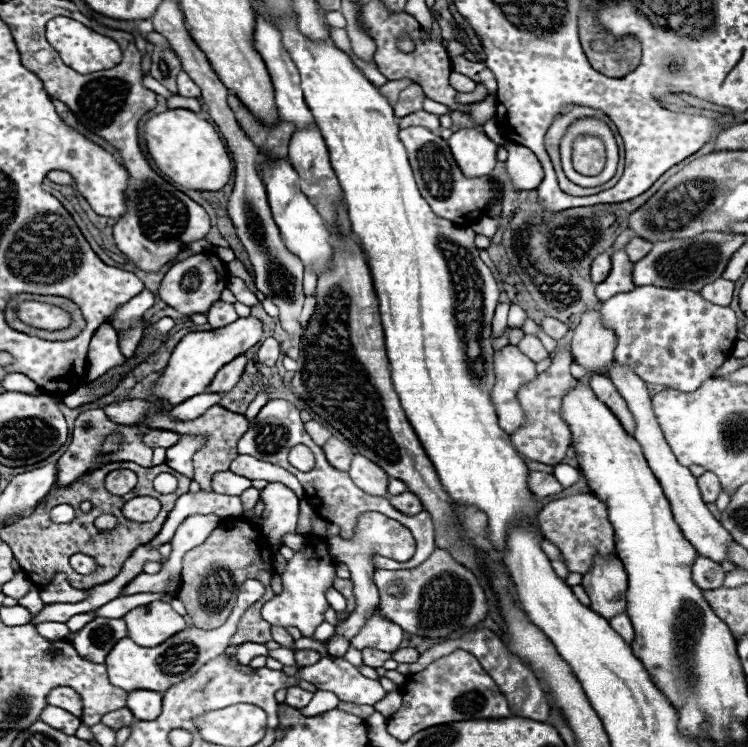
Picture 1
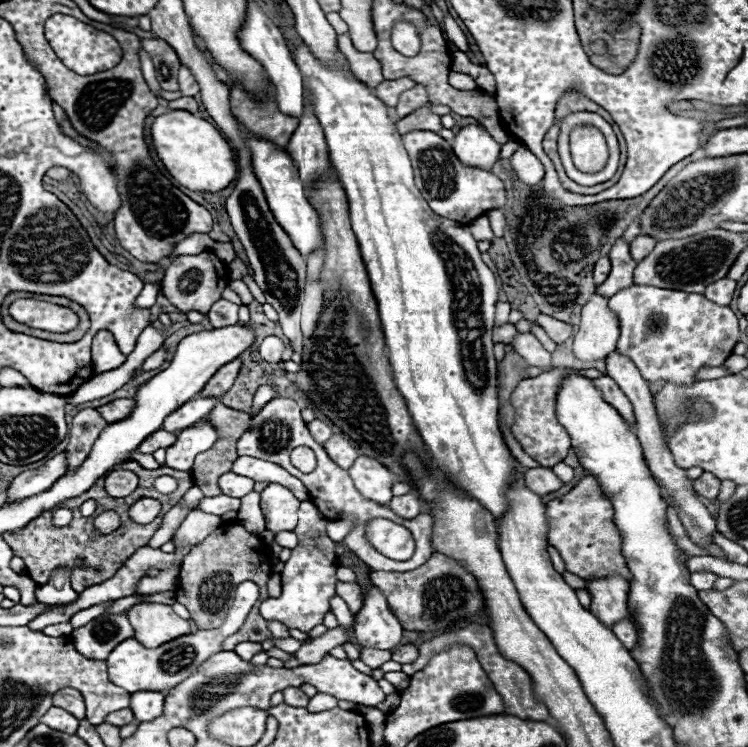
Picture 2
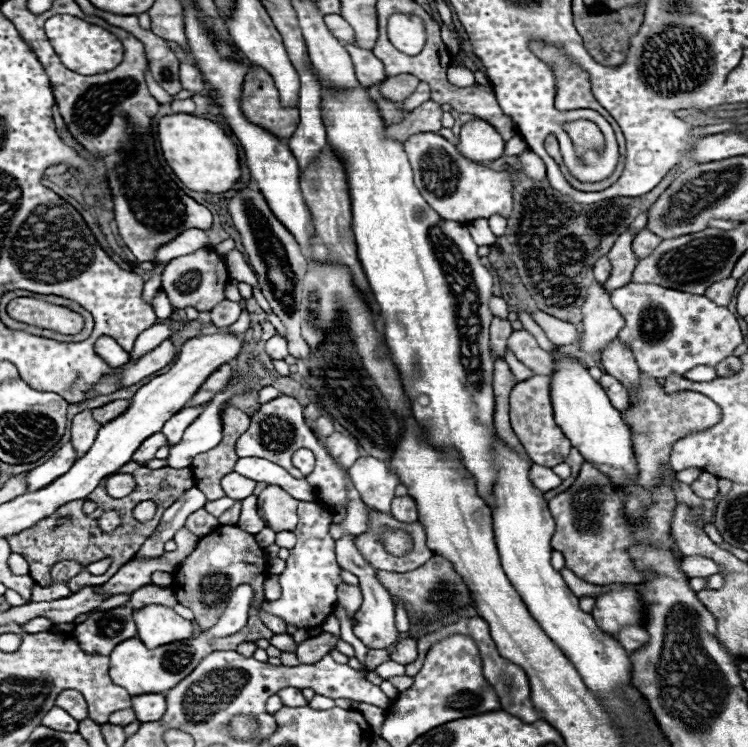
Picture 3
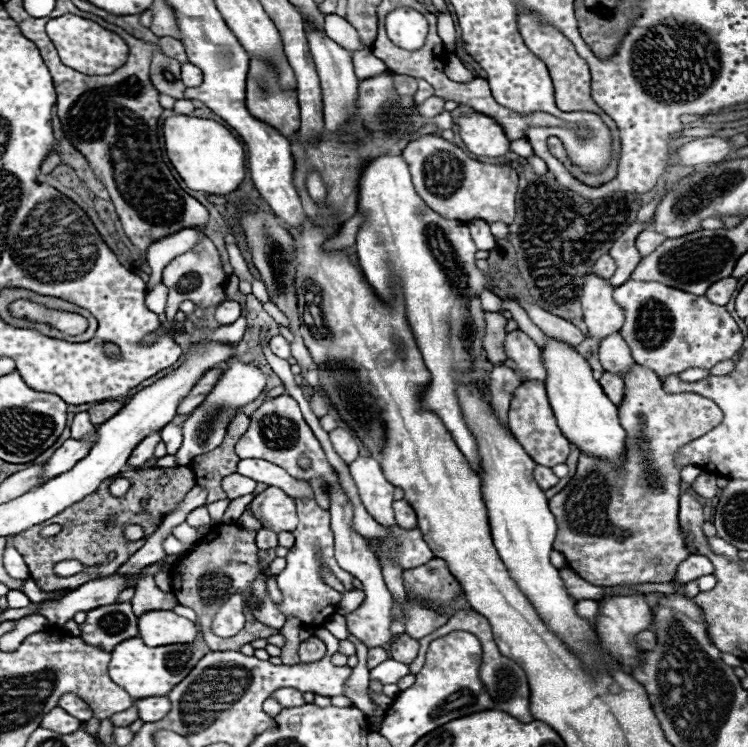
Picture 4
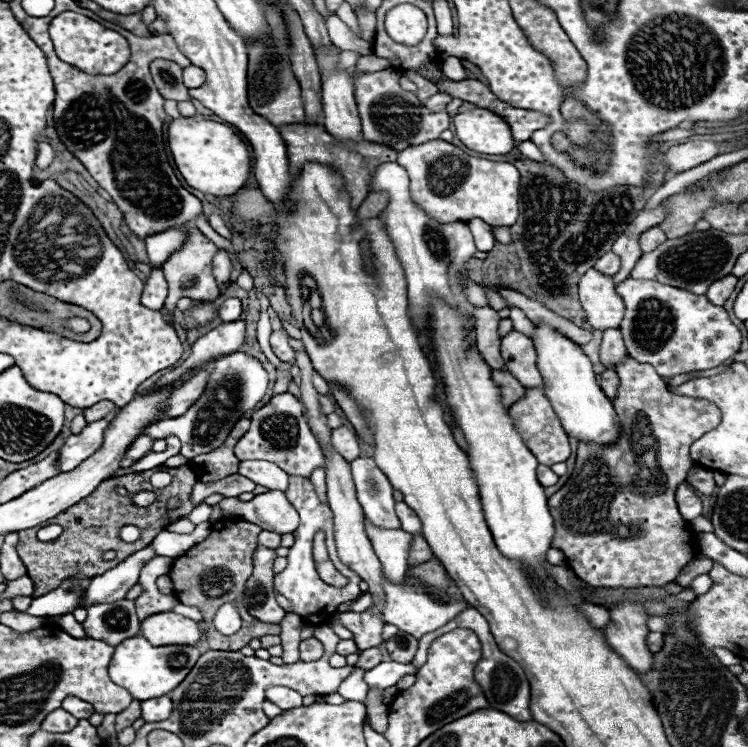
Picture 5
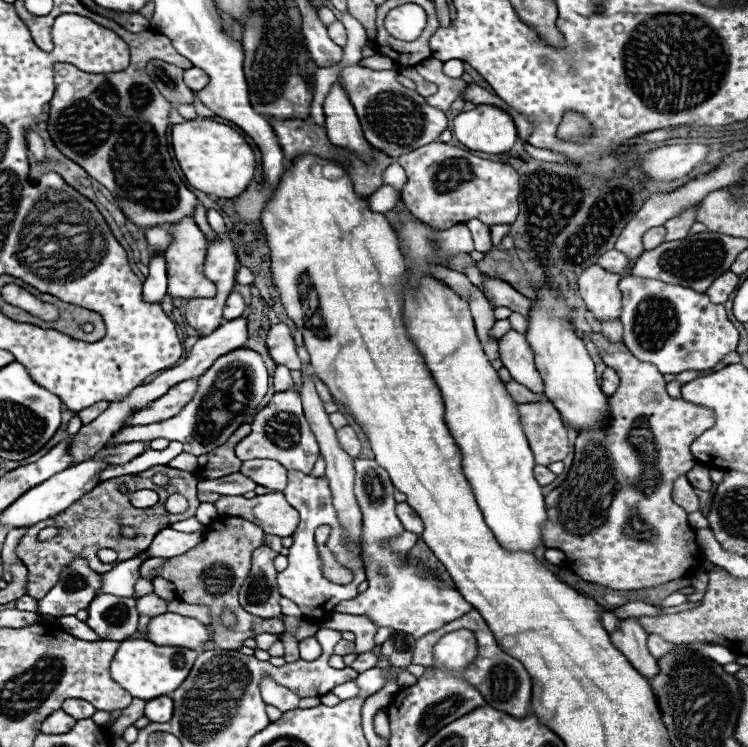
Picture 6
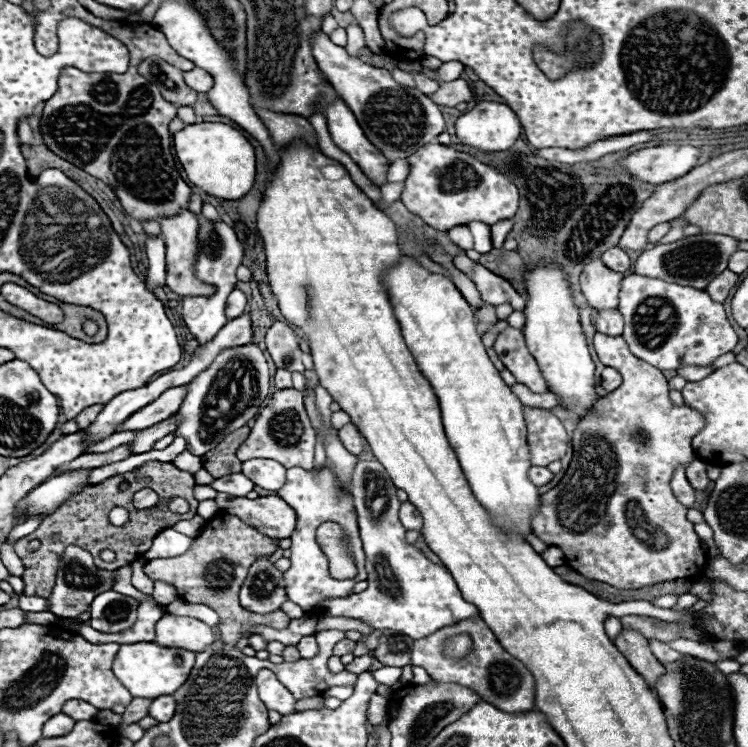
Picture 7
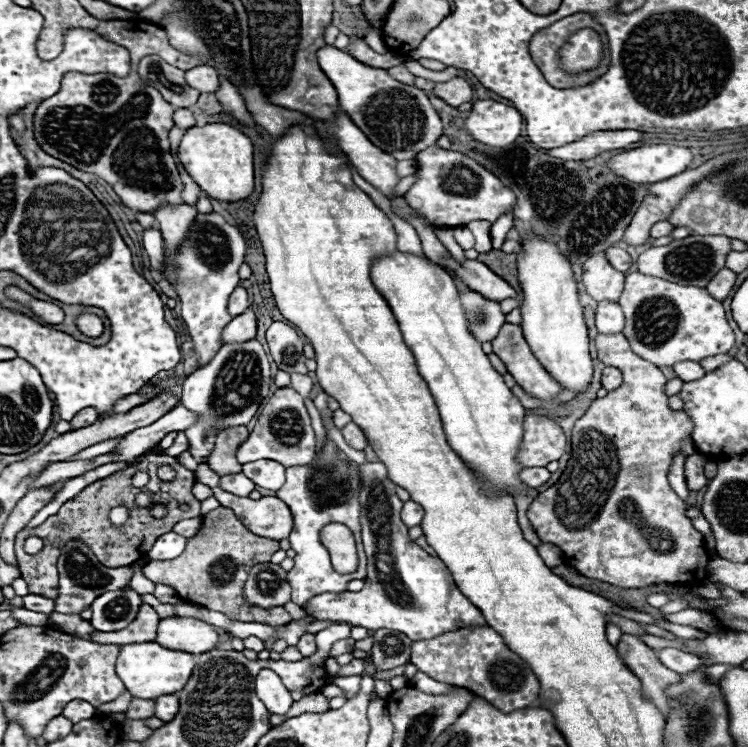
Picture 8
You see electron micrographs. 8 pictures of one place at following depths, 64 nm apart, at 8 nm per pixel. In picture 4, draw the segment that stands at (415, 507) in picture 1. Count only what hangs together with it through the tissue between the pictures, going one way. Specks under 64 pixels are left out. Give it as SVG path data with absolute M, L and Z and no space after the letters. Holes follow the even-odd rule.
M396 500L394 512L396 512L396 522L400 528L416 528L418 526L416 512L412 510L412 506L408 506L406 500Z

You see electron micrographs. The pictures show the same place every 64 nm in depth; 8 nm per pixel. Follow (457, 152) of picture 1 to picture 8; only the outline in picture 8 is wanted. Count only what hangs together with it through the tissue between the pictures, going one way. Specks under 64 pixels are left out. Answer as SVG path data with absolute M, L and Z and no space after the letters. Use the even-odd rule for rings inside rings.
M478 100L474 102L470 116L466 120L466 130L474 140L490 146L510 146L522 128L522 116L516 108L494 102Z

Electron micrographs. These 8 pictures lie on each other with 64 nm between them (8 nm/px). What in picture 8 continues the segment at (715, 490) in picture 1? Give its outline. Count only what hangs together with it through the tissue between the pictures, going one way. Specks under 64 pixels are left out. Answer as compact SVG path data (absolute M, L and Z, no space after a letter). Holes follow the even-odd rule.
M700 454L686 458L684 474L686 474L686 484L688 484L690 490L700 490L708 484L708 480L704 476L704 464L706 464L706 458L700 456Z

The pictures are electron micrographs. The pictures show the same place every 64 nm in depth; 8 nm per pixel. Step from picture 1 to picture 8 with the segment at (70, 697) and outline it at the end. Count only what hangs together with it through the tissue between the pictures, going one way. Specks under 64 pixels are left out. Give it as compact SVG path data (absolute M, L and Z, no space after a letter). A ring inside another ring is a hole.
M72 700L66 704L64 712L62 712L68 720L72 720L74 724L80 722L80 720L88 720L88 718L94 718L96 716L96 708L84 700Z

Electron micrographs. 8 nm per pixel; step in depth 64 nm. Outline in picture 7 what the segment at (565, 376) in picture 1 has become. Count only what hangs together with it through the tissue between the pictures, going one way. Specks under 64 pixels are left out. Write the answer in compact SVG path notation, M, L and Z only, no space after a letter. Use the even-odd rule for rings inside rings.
M524 408L528 428L528 452L532 466L548 466L566 454L568 436L562 422L540 408Z

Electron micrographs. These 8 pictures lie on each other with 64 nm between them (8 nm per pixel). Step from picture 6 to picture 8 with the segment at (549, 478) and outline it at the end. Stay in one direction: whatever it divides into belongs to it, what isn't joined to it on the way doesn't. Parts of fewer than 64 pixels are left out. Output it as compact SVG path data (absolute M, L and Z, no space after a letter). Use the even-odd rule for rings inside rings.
M524 468L524 472L520 472L520 480L524 480L524 484L528 484L530 488L542 486L548 478L550 472L546 468Z

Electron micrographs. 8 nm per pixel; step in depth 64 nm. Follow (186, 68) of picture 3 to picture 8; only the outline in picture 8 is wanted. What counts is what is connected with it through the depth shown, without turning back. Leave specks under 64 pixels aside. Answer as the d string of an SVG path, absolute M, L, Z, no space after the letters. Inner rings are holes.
M196 66L188 70L186 82L200 92L216 92L216 88L220 88L218 72L212 66Z

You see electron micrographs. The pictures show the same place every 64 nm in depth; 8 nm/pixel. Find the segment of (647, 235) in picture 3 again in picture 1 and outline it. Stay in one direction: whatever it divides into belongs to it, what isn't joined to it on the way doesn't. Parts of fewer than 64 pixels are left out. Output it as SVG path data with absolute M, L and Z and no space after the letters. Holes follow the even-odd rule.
M632 238L626 246L626 252L628 252L628 258L632 262L636 260L642 260L648 252L652 250L652 244L648 244L648 240L640 240L640 238Z

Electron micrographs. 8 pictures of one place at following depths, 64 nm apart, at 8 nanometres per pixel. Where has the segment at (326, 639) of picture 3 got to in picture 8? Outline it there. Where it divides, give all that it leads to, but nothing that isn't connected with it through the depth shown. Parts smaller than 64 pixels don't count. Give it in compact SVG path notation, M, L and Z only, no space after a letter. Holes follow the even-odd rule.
M304 634L300 636L300 642L296 644L296 648L302 652L304 658L312 656L316 652L316 642L314 642L314 634Z

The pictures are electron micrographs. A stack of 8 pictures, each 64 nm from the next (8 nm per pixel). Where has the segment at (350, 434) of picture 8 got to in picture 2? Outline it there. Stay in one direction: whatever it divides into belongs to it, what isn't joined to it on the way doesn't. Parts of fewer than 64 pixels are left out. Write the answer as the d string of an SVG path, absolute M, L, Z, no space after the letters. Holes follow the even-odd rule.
M334 434L330 440L326 440L324 448L326 448L328 456L344 470L348 470L354 464L354 460L358 458L358 450L354 448L352 440L342 434Z

